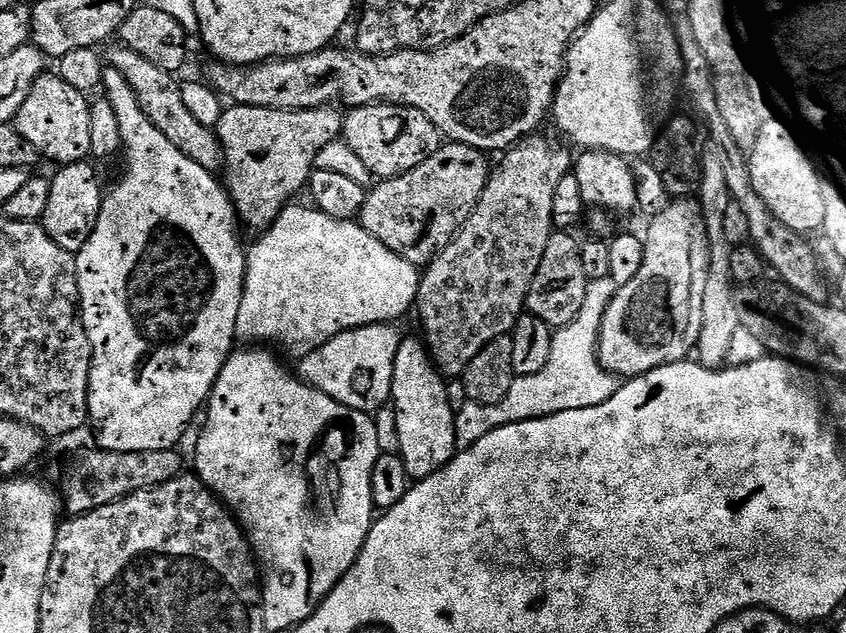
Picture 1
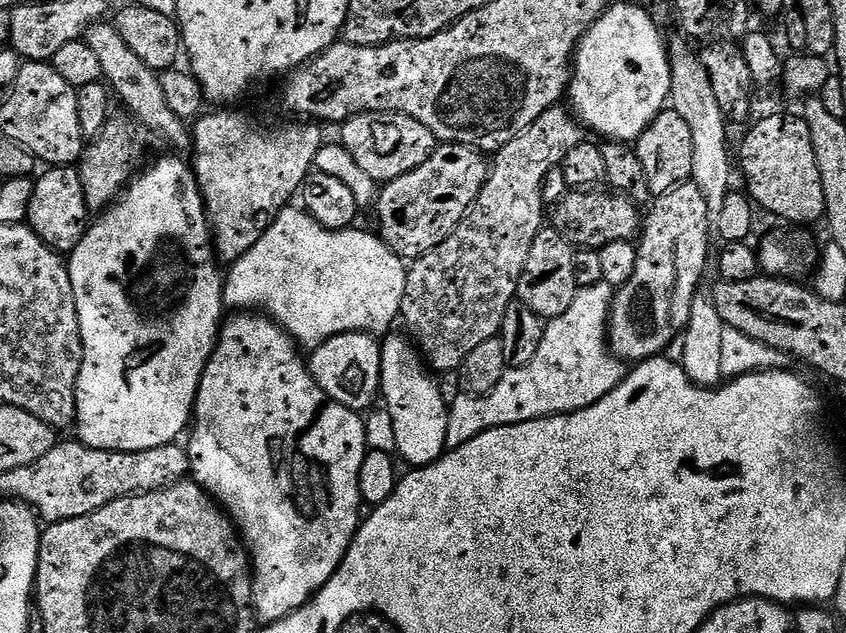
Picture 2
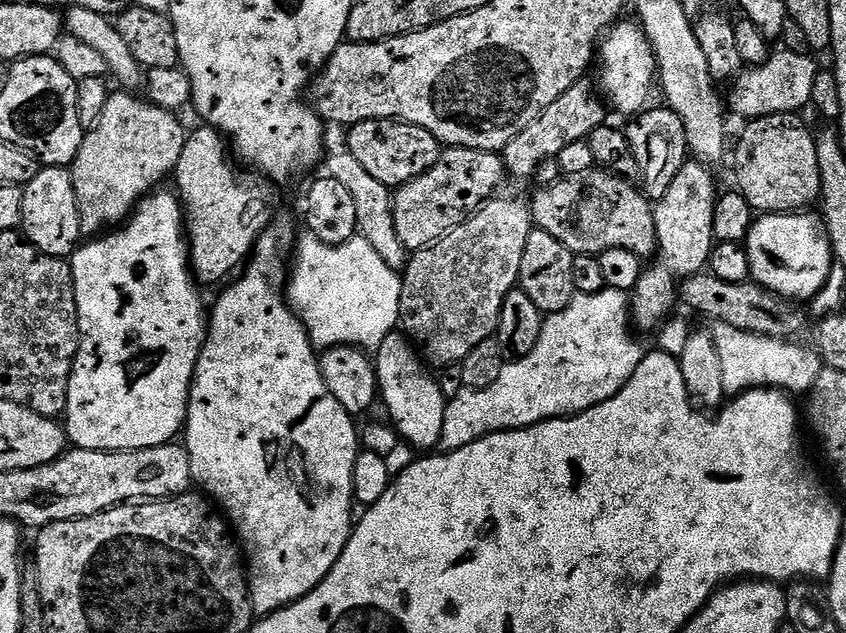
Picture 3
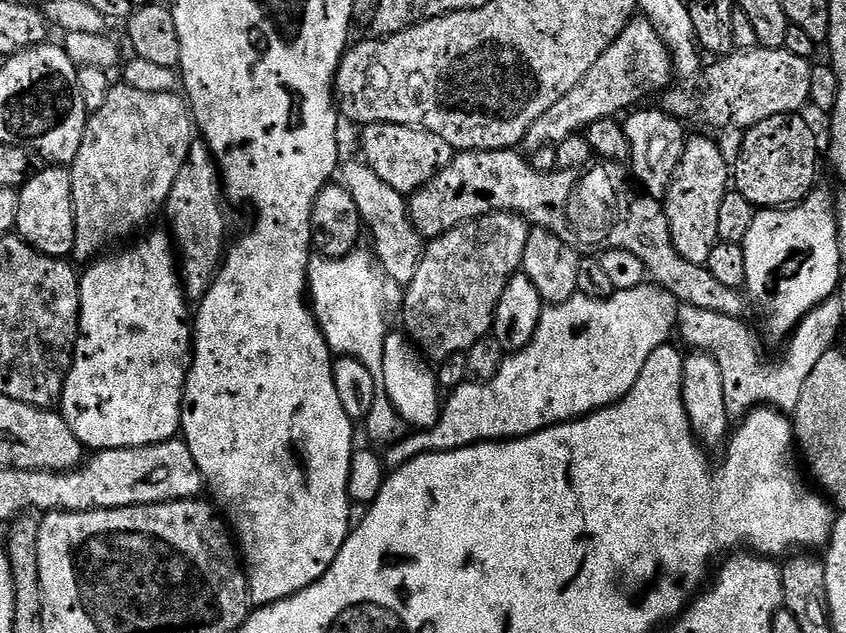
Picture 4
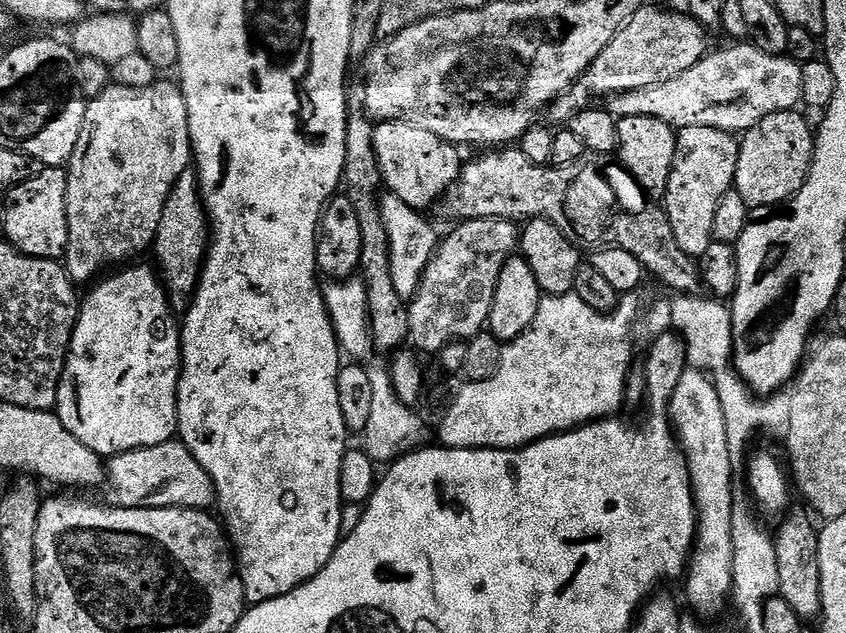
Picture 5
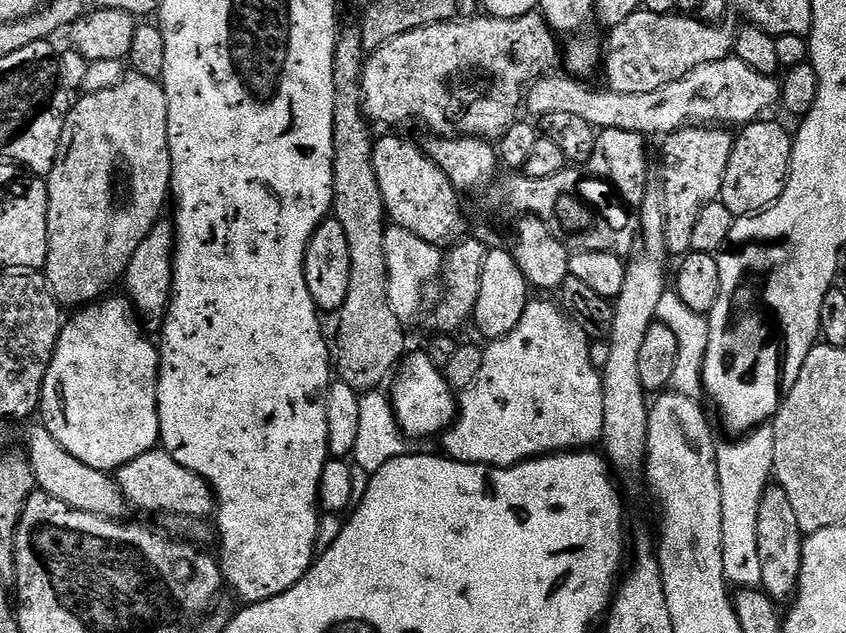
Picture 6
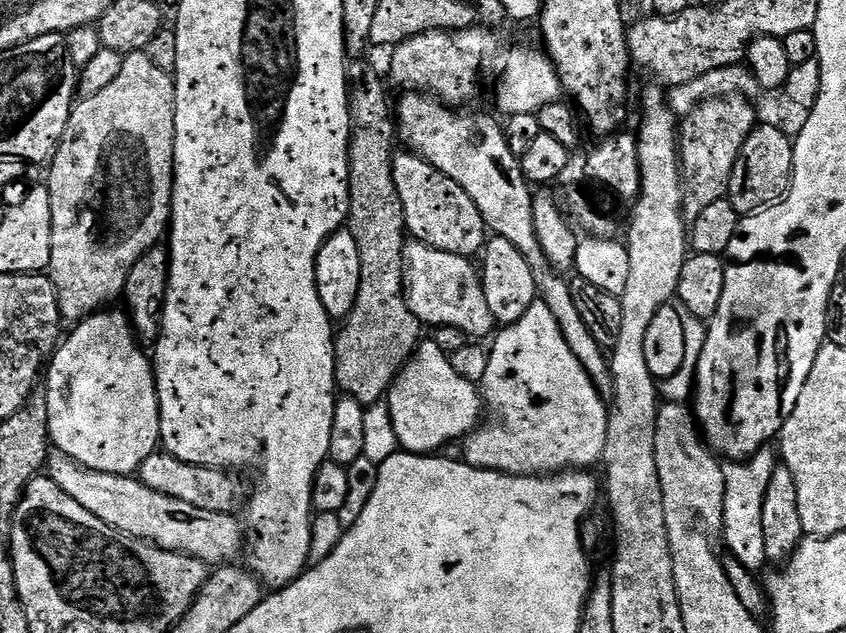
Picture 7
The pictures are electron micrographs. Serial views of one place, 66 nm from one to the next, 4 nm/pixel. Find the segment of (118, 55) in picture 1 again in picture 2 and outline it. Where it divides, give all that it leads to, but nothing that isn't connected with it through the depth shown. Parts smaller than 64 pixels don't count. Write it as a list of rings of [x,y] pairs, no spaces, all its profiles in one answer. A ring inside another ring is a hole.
[[[115,23],[89,24],[82,39],[85,44],[90,46],[90,50],[94,50],[94,54],[98,57],[98,63],[102,66],[102,74],[108,88],[115,95],[116,92],[120,95],[121,102],[129,108],[125,109],[145,129],[150,128],[152,131],[158,132],[174,147],[184,148],[184,150],[191,149],[192,134],[189,125],[182,118],[178,118],[178,114],[170,106],[170,102],[166,102],[166,90],[162,90],[160,76],[150,66],[146,66],[146,62],[142,62],[142,58],[138,58],[138,54],[134,54],[134,50],[130,50],[130,46],[126,46],[126,41],[123,40],[122,34],[118,34]]]

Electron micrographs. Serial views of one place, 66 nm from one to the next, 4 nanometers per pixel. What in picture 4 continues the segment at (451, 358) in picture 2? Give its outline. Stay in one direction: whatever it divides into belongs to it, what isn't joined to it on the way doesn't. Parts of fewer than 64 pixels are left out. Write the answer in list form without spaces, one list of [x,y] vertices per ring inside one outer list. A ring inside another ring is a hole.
[[[643,14],[637,15],[605,50],[602,58],[598,58],[598,62],[586,70],[586,78],[582,78],[582,82],[578,82],[578,86],[574,86],[566,98],[558,98],[558,102],[554,102],[554,106],[550,106],[550,110],[546,110],[546,114],[542,114],[542,118],[530,126],[522,141],[523,147],[526,146],[531,153],[539,147],[560,144],[568,136],[583,133],[594,122],[615,117],[620,114],[616,112],[623,108],[631,109],[639,105],[643,92],[667,89],[670,84],[668,79],[673,79],[673,76],[672,55],[668,53],[668,47],[651,22]],[[494,212],[481,220],[450,230],[444,236],[435,237],[423,249],[423,256],[414,271],[413,280],[403,289],[404,325],[403,331],[409,340],[417,345],[429,361],[448,360],[451,356],[467,353],[469,348],[485,339],[492,331],[494,313],[506,282],[521,271],[526,250],[526,238],[530,225],[523,216],[511,212]]]

